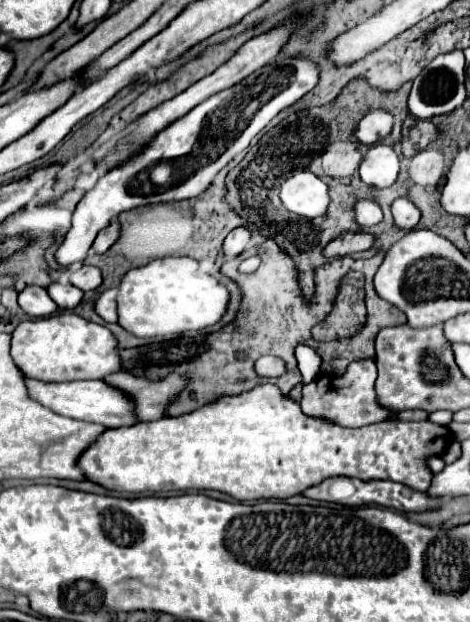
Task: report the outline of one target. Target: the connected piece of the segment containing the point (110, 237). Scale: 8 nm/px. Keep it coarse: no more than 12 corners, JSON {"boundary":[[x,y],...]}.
{"boundary":[[119,221],[107,225],[95,239],[97,253],[105,253],[117,239]]}

